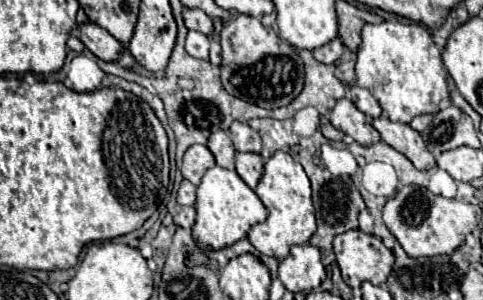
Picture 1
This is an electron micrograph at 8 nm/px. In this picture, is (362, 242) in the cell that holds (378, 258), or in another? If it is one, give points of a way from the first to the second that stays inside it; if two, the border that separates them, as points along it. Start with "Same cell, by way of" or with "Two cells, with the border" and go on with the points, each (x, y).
Same cell, by way of (375, 257)

